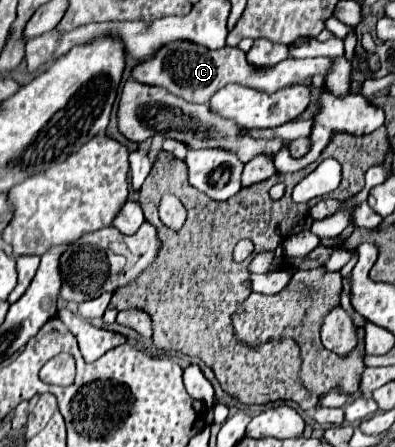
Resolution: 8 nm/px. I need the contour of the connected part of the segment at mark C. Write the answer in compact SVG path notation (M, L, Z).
M175 40L171 44L161 46L151 58L139 62L131 76L137 82L149 84L149 86L161 86L169 90L173 96L179 96L187 102L197 102L205 104L209 98L221 90L227 84L241 84L249 86L261 92L277 92L281 88L287 88L297 82L305 82L313 76L321 76L327 80L327 74L333 68L333 58L305 58L305 60L293 60L287 58L275 66L267 68L257 68L247 62L247 54L239 50L237 46L225 46L221 50L209 50L205 46L197 46L189 40Z

